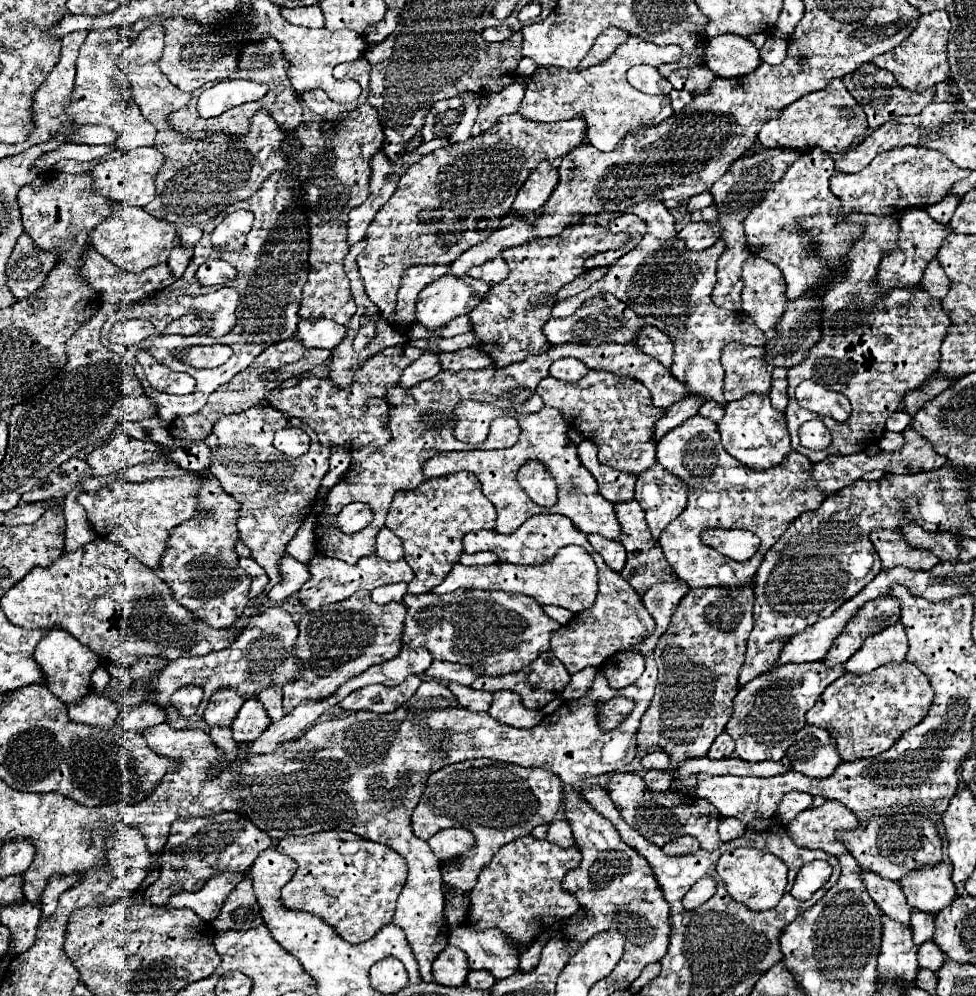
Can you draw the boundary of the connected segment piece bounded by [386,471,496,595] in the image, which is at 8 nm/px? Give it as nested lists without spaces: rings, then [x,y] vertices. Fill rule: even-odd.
[[[458,471],[446,477],[428,479],[414,491],[398,491],[394,495],[386,527],[402,539],[404,559],[414,571],[414,579],[408,583],[410,595],[428,593],[442,583],[462,555],[462,537],[466,533],[496,527],[496,509],[480,487],[480,481],[472,473]]]

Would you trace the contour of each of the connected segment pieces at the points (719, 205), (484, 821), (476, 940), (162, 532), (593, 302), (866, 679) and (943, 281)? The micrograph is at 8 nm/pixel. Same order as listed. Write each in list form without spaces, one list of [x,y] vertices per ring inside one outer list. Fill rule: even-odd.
[[[766,149],[762,153],[752,153],[736,159],[732,167],[712,185],[710,193],[714,197],[714,207],[718,209],[718,223],[722,227],[720,239],[724,239],[724,251],[718,259],[718,285],[712,291],[712,301],[718,307],[730,309],[730,311],[740,311],[740,291],[742,291],[742,279],[740,279],[740,269],[744,259],[750,255],[750,249],[746,245],[746,235],[744,235],[744,219],[760,199],[764,199],[768,187],[772,183],[780,181],[784,177],[784,171],[800,157],[800,151],[794,149]]]
[[[472,759],[460,765],[448,765],[428,777],[420,803],[412,813],[412,829],[420,839],[448,827],[464,827],[476,839],[476,847],[456,859],[440,865],[442,879],[448,885],[472,891],[478,873],[492,861],[498,849],[518,837],[528,835],[536,825],[552,823],[560,809],[564,785],[558,775],[544,769],[524,769],[514,763],[496,763],[492,759]]]
[[[458,927],[450,933],[448,943],[468,955],[470,969],[486,969],[496,979],[514,975],[520,969],[520,951],[508,945],[498,929],[472,931],[472,927]]]
[[[184,473],[180,477],[160,477],[142,483],[114,481],[94,493],[80,493],[78,503],[86,509],[92,529],[100,539],[108,539],[124,547],[146,567],[156,569],[160,555],[166,551],[170,529],[180,523],[198,517],[198,491],[202,477],[196,473]]]
[[[598,295],[588,299],[574,315],[566,319],[548,319],[544,325],[544,335],[552,345],[560,343],[584,343],[584,345],[600,345],[600,343],[636,343],[636,331],[644,327],[644,319],[636,315],[626,303],[618,301],[612,295]]]
[[[908,661],[886,663],[866,675],[844,673],[826,687],[824,695],[816,701],[816,707],[808,711],[806,721],[808,725],[828,729],[836,739],[840,757],[844,761],[856,761],[888,751],[906,729],[924,719],[932,697],[934,691],[928,683],[928,677],[924,677],[916,665]]]
[[[932,259],[924,271],[924,277],[922,277],[922,283],[924,287],[928,289],[930,295],[942,299],[944,295],[948,295],[950,291],[950,279],[946,277],[944,269],[940,267],[940,261],[938,259]]]

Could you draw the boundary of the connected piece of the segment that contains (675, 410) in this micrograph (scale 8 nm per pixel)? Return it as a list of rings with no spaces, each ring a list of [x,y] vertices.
[[[688,395],[688,397],[682,399],[680,403],[668,407],[668,409],[666,409],[666,415],[660,419],[660,423],[656,423],[656,431],[654,431],[654,433],[656,433],[656,439],[660,439],[664,433],[668,433],[670,429],[678,427],[678,425],[684,423],[686,419],[694,417],[694,415],[698,413],[700,405],[702,405],[700,399]]]

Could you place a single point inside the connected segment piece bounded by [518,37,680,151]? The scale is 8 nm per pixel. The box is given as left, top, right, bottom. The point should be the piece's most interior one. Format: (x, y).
(601, 94)

